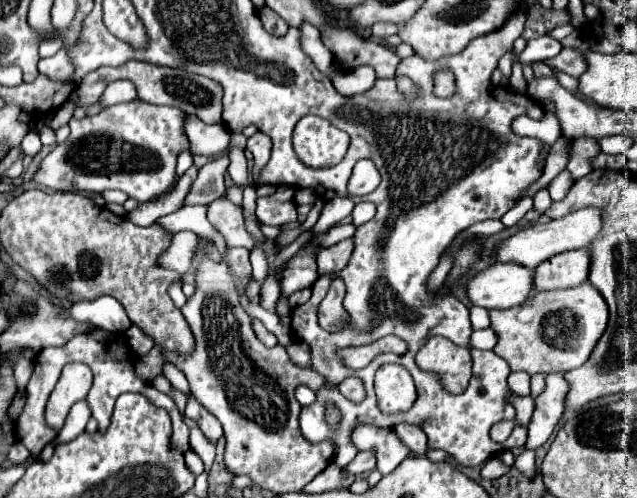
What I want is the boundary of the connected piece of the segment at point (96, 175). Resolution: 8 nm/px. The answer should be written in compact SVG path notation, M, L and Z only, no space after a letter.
M132 101L122 105L112 105L100 115L70 119L70 137L64 143L58 143L40 163L40 169L34 173L32 181L54 191L86 191L102 193L106 189L120 189L132 199L146 203L154 201L160 195L168 193L176 181L176 155L182 149L188 149L188 139L184 135L184 113L176 107L156 107L144 101Z

